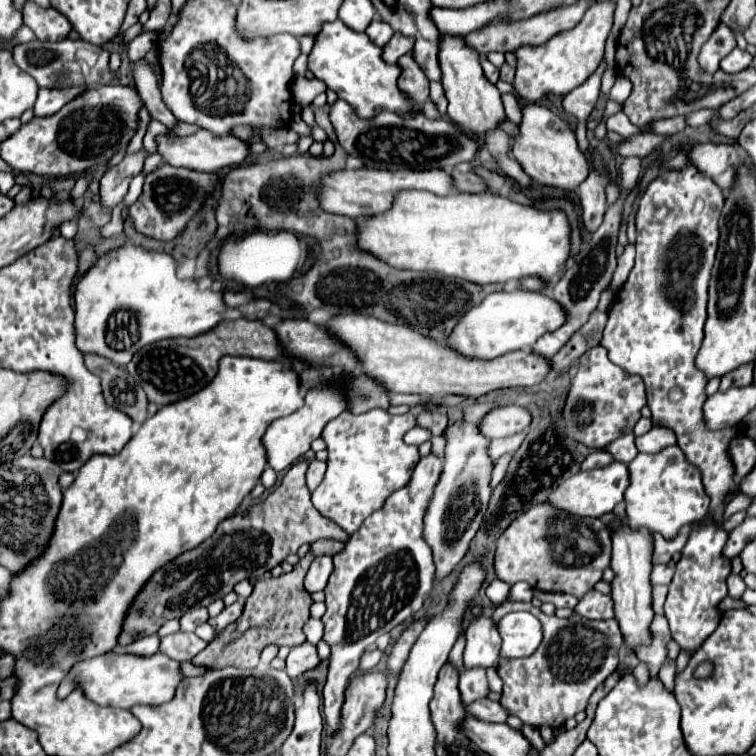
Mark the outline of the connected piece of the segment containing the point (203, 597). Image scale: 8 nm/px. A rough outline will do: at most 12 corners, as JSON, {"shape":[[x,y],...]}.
{"shape":[[296,462],[264,502],[160,568],[120,646],[348,534]]}

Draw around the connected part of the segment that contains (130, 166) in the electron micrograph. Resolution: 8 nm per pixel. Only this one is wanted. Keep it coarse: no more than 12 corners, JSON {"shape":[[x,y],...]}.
{"shape":[[144,150],[124,156],[100,180],[100,202],[112,210],[142,172]]}

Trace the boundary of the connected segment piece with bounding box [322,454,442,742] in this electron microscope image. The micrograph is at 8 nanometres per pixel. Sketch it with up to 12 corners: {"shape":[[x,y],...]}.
{"shape":[[422,458],[334,556],[326,586],[327,741],[366,646],[424,606]]}

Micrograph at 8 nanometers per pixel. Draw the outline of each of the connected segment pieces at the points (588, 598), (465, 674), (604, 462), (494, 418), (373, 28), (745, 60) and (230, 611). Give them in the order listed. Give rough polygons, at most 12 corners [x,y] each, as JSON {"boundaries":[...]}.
{"boundaries":[[[590,590],[574,612],[590,620],[614,618],[612,596]],[[486,670],[460,672],[462,700],[466,704],[488,694]],[[602,450],[590,452],[580,470],[608,466],[612,456]],[[522,406],[494,408],[478,424],[486,438],[506,438],[530,424]],[[374,20],[366,34],[376,46],[394,36],[386,22]],[[738,46],[720,62],[724,72],[740,72],[752,56]],[[244,602],[226,606],[210,626],[216,630],[236,622],[242,614]]]}

